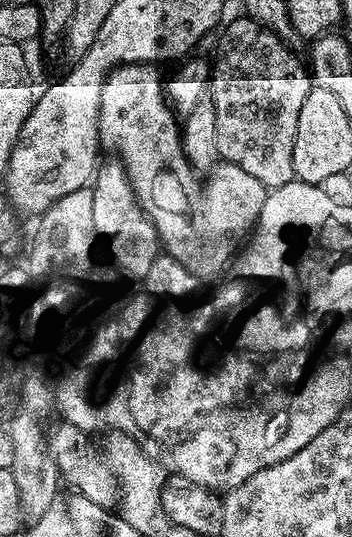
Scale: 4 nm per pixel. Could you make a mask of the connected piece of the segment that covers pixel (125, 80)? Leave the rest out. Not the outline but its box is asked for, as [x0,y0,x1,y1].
[96,63,269,281]

